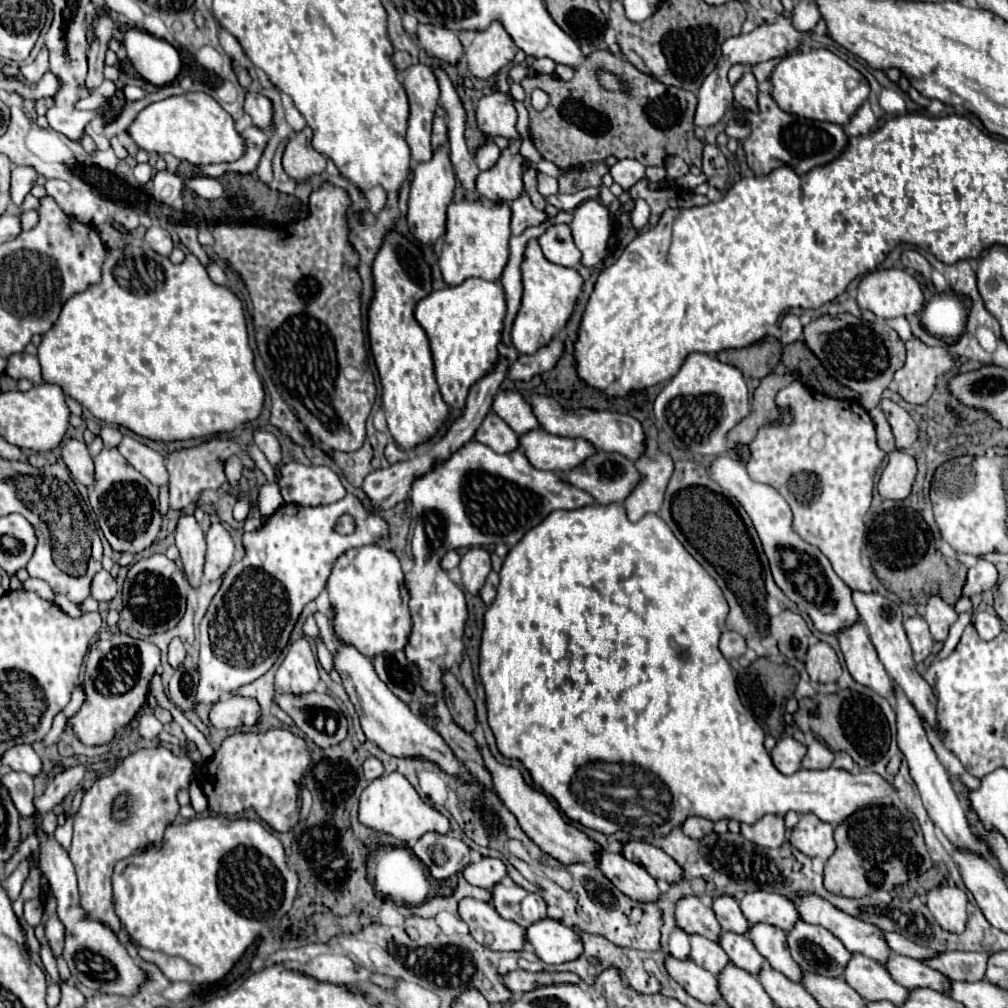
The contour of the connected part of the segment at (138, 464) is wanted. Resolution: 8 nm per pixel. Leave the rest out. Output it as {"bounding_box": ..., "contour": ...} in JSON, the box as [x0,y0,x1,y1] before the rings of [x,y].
{"bounding_box":[118,437,168,487],"contour":[[[124,437],[122,443],[118,445],[118,451],[152,485],[162,487],[162,485],[168,483],[168,471],[166,471],[166,465],[164,465],[164,457],[158,451],[150,449],[148,445],[144,445],[144,443],[140,443],[132,437]]]}

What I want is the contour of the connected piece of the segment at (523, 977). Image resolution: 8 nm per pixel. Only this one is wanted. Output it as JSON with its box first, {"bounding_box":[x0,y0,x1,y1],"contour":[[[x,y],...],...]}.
{"bounding_box":[504,969,580,993],"contour":[[[516,969],[504,977],[504,983],[512,993],[518,993],[518,991],[532,991],[540,985],[580,983],[580,977],[576,977],[574,973],[546,973],[546,971],[544,973],[528,973],[528,971]]]}

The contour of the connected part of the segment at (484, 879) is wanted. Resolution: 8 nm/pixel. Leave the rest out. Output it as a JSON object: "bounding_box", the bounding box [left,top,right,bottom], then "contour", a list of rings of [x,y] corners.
{"bounding_box":[464,857,506,889],"contour":[[[482,857],[480,863],[470,863],[464,869],[464,877],[470,885],[476,887],[484,887],[484,889],[492,889],[494,885],[498,885],[504,877],[506,877],[506,865],[500,859],[492,859],[492,857]]]}

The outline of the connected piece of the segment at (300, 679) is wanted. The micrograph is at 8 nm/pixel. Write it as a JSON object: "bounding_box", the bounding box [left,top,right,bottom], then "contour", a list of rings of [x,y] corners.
{"bounding_box":[276,639,318,693],"contour":[[[298,639],[286,651],[286,657],[276,673],[276,693],[310,693],[316,689],[318,663],[306,639]]]}

